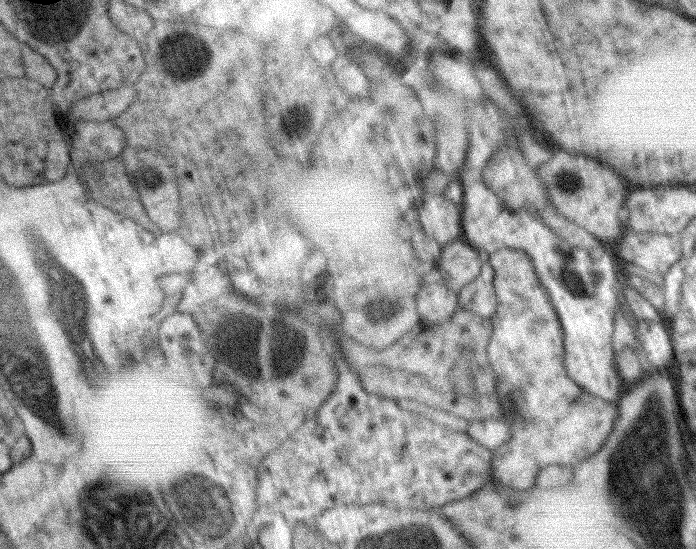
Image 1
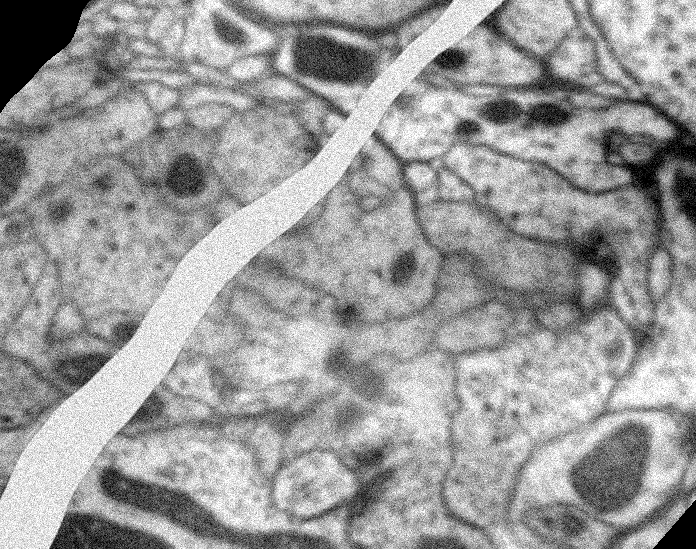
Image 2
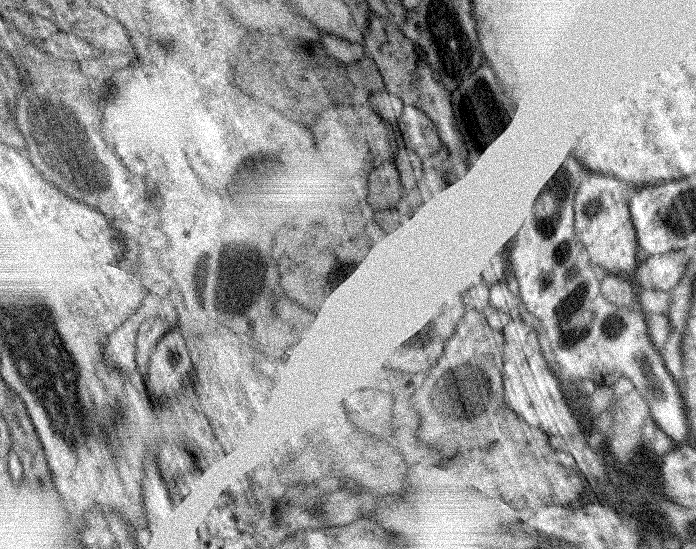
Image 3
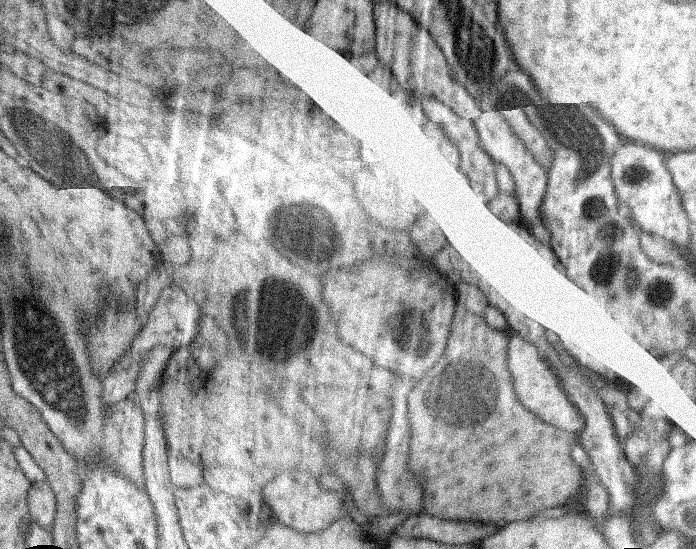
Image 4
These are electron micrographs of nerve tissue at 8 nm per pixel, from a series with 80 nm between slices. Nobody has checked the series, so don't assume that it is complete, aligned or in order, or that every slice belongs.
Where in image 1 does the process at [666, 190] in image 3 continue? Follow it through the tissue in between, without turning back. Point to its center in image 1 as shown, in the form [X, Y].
[664, 210]

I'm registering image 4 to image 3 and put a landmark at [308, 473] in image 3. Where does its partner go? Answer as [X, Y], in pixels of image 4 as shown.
[289, 468]

